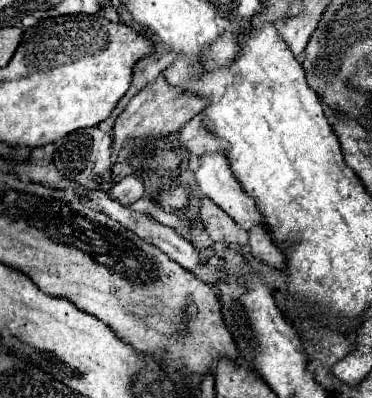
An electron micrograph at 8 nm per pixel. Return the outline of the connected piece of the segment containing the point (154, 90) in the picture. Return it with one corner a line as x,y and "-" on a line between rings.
158,75
136,97
132,97
128,107
118,115
114,123
112,155
118,155
124,143
128,143
128,139
160,139
170,133
176,133
186,121
190,121
196,113
200,113
204,105
206,99
198,99
196,95
176,93
172,87
168,87
164,75

